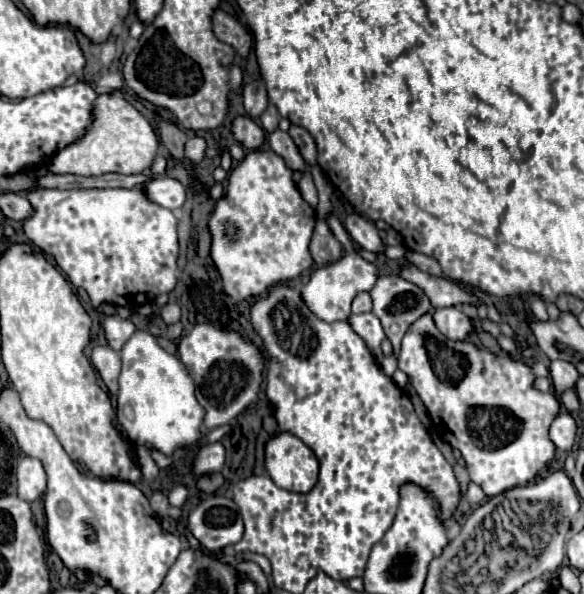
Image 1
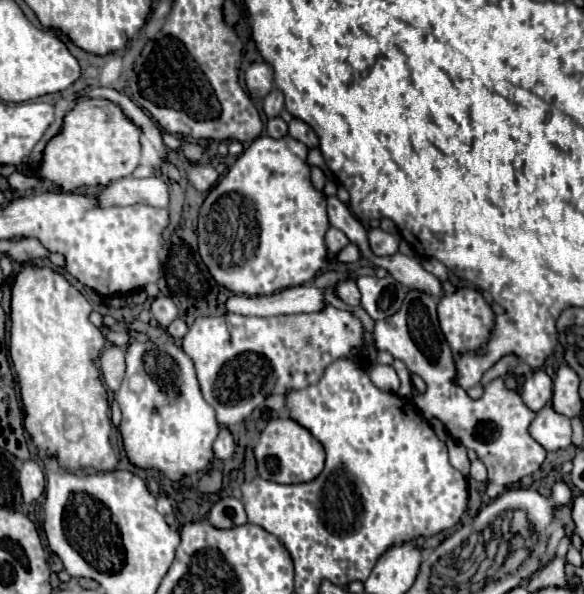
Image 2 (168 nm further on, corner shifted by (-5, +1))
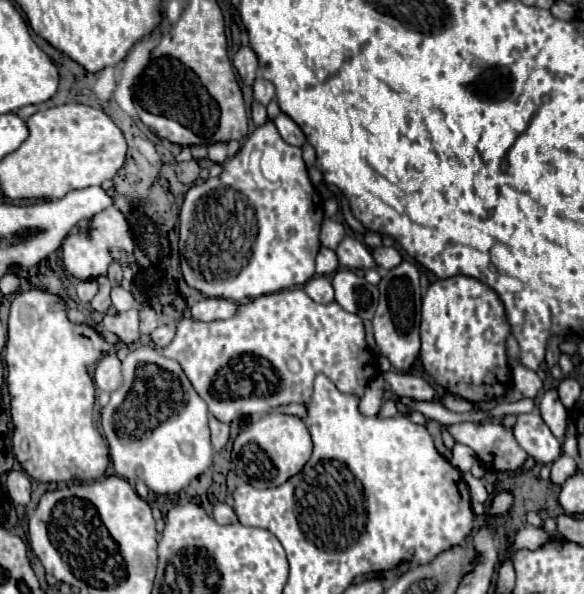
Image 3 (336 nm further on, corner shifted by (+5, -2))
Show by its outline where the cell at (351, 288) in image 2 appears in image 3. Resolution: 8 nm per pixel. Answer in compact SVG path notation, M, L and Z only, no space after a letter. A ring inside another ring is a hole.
M318 276L318 278L312 278L304 290L308 292L308 296L314 300L314 302L320 302L320 304L330 304L334 302L334 288L332 288L332 282L330 278L326 276Z

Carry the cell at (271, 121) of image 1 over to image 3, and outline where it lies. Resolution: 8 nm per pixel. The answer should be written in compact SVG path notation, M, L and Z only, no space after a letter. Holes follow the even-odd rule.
M258 78L252 88L254 88L254 100L262 106L268 106L268 102L274 98L274 84L264 78Z

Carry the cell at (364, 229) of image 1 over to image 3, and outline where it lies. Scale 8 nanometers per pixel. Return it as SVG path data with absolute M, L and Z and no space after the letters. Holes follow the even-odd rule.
M386 246L374 248L372 250L372 256L378 262L378 266L384 268L384 270L392 270L402 260L402 256L400 256L400 252L396 248L386 248Z

